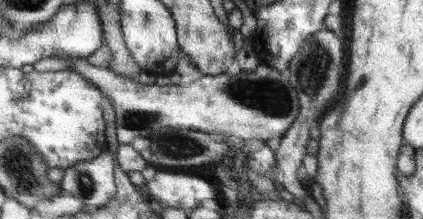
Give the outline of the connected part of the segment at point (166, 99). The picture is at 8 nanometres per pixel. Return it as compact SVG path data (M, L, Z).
M66 57L69 69L81 73L111 100L120 143L132 144L136 138L148 138L161 128L201 130L202 132L239 136L246 143L282 138L300 114L296 86L287 75L262 63L250 72L235 69L220 74L207 74L193 81L169 85L160 80L151 85L115 73L108 67L94 66L87 59Z

